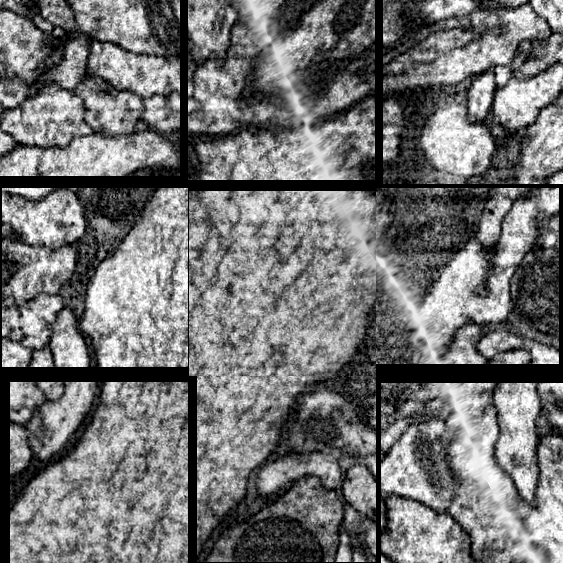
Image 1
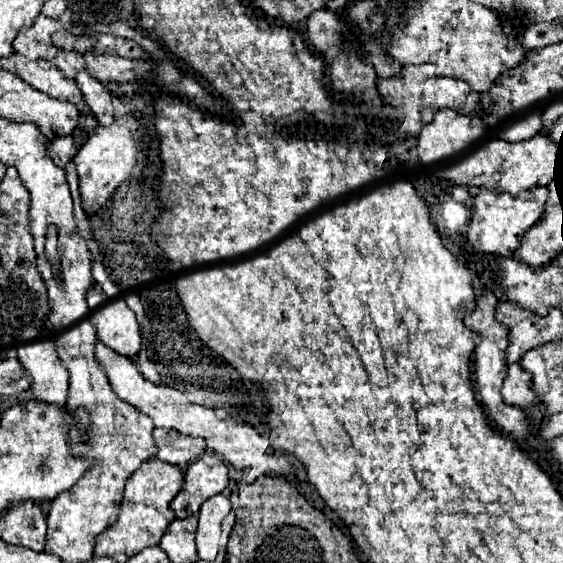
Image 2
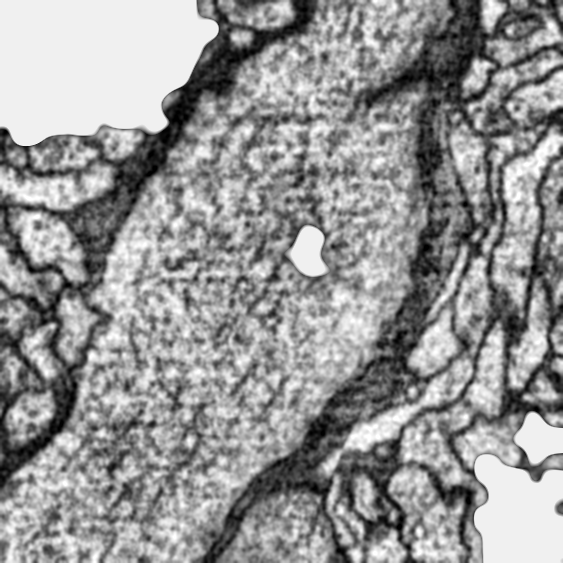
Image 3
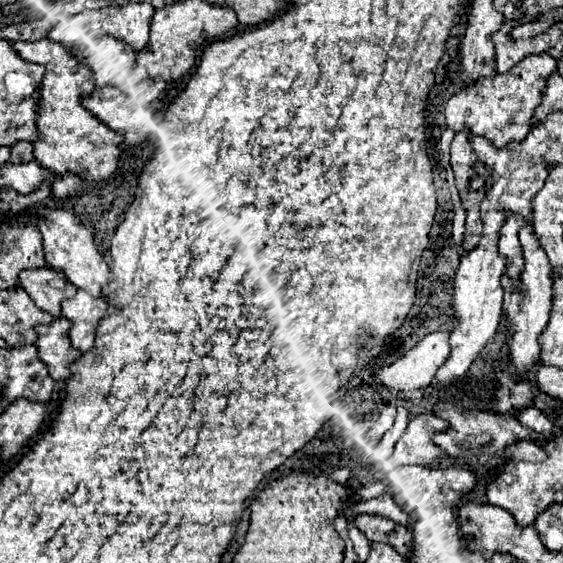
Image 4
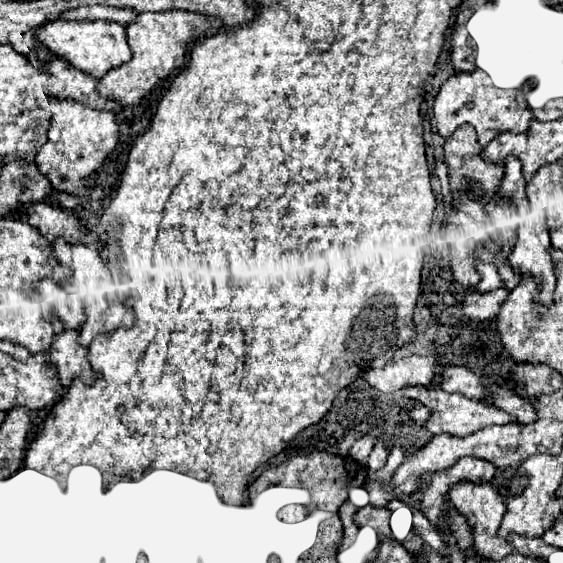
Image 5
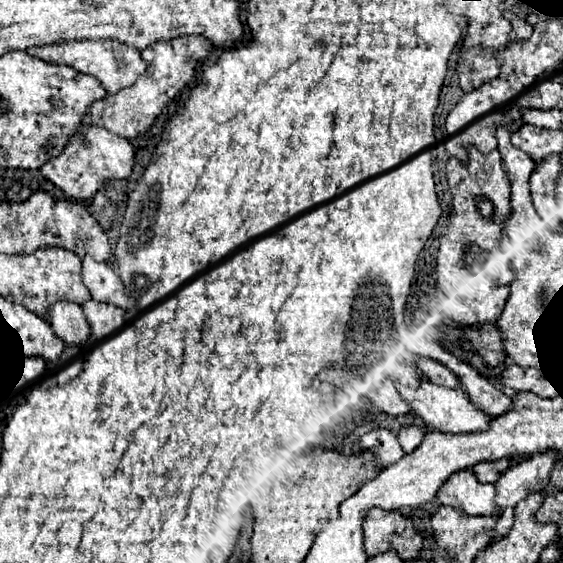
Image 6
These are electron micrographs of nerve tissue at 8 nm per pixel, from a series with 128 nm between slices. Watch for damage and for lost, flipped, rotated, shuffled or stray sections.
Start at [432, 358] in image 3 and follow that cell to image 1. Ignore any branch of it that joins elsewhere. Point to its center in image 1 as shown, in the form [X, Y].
[454, 301]

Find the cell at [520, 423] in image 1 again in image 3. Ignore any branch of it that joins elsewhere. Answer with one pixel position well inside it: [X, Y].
[529, 352]

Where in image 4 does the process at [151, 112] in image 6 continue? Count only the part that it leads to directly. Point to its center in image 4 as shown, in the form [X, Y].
[178, 31]

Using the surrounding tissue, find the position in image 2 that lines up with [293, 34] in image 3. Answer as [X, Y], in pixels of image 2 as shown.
[272, 25]

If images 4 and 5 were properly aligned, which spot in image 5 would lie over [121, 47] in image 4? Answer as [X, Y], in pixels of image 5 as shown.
[115, 43]

